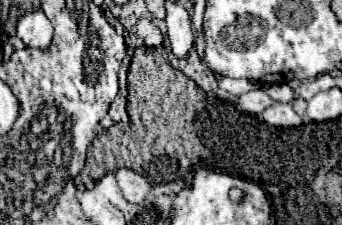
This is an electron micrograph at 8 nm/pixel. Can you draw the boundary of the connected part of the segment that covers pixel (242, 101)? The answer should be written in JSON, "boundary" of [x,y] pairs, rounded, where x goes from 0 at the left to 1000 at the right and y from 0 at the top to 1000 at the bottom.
{"boundary":[[[743,396],[743,404],[731,404],[731,413],[713,413],[713,422],[702,422],[696,440],[690,440],[690,476],[702,484],[702,493],[719,493],[719,502],[737,502],[737,511],[749,511],[749,502],[766,502],[784,467],[795,467],[801,449],[766,404],[766,396]]]}

